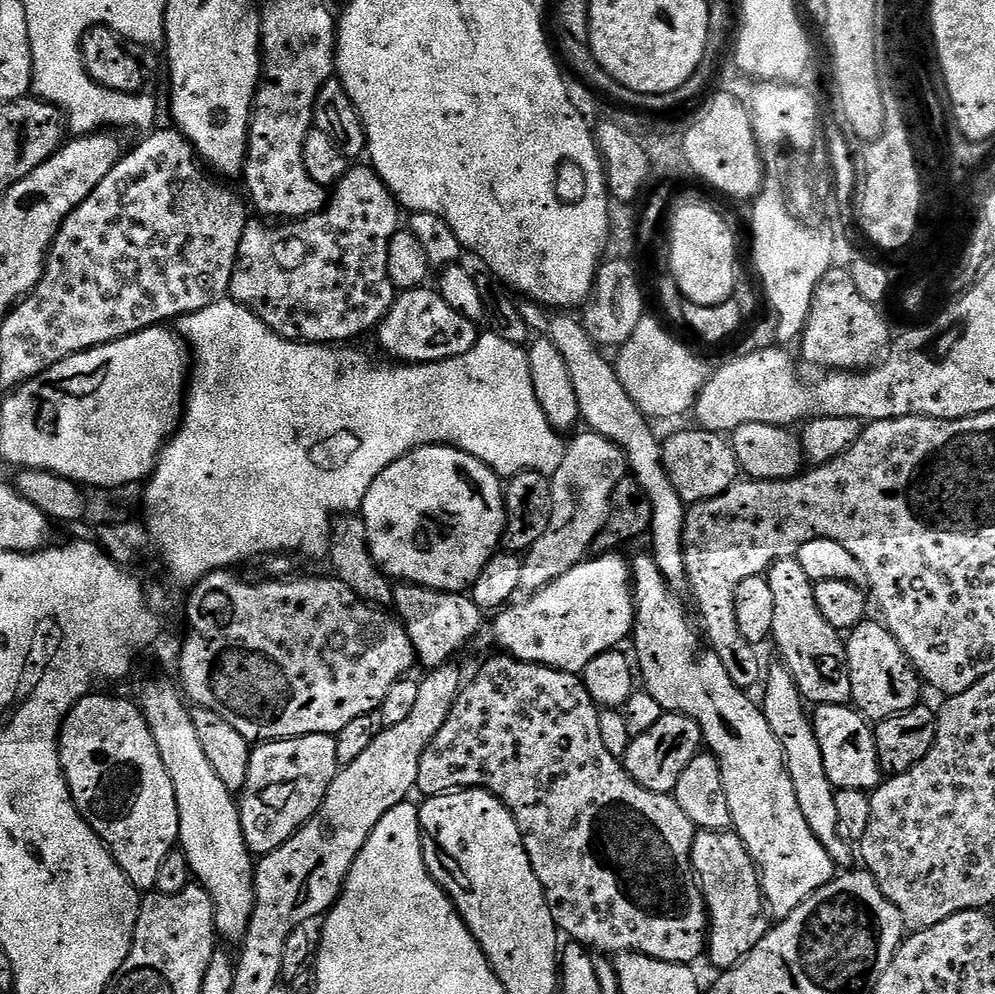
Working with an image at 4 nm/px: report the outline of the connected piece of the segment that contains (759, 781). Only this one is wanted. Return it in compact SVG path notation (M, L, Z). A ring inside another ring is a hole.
M644 554L644 556L638 557L636 561L633 559L630 567L632 569L632 591L636 597L636 625L632 628L630 644L636 647L634 664L638 669L639 679L640 676L644 679L644 684L642 684L643 691L654 694L654 699L658 701L658 706L662 706L665 712L676 712L680 716L688 716L690 719L698 722L700 733L704 736L704 744L706 745L707 751L715 756L722 770L722 786L726 790L726 802L730 802L732 828L736 835L742 838L746 850L752 855L752 861L754 861L757 868L760 869L760 889L764 892L765 905L773 917L783 918L789 916L794 910L798 910L798 906L802 906L802 902L806 902L806 898L810 898L810 894L814 894L818 889L822 886L826 886L834 879L834 865L830 858L830 854L826 854L822 842L818 842L818 838L814 838L814 830L810 830L810 826L806 826L806 818L802 818L802 810L798 810L798 798L794 798L794 782L790 782L790 774L784 765L782 742L778 742L778 738L774 738L774 730L770 730L770 722L766 722L763 707L761 707L757 701L755 704L755 702L748 697L751 695L749 695L745 689L739 688L730 678L730 674L726 674L726 666L722 666L718 654L714 654L711 650L703 650L704 652L700 652L700 644L702 648L701 637L698 635L697 629L695 632L695 630L688 625L688 614L682 608L681 602L676 598L677 593L674 591L672 585L666 582L662 570L658 570L655 558L650 554Z

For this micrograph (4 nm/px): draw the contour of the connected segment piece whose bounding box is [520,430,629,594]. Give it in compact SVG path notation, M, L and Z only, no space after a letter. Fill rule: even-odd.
M591 430L581 431L581 436L573 435L570 443L564 449L562 466L550 477L552 481L552 509L550 510L550 522L546 526L546 534L534 542L529 552L523 553L521 589L525 593L541 592L542 589L554 578L562 578L566 570L570 570L575 564L589 555L592 543L596 541L596 535L603 528L607 528L610 517L613 515L612 495L618 486L618 482L629 475L628 459L624 452L614 442L602 438L597 432Z

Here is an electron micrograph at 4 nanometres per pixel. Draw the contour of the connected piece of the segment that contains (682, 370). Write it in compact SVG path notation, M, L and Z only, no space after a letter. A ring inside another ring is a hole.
M644 318L634 330L633 336L618 348L618 354L620 357L615 357L614 360L618 378L622 386L626 386L626 394L630 394L632 401L642 409L645 416L653 421L672 420L675 416L682 415L683 412L693 411L696 397L699 396L706 379L704 364L696 360L695 354L686 345L679 344L658 321Z

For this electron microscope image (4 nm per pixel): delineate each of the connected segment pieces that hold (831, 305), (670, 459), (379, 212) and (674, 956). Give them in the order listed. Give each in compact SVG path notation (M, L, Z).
M833 266L818 282L810 306L804 335L798 341L799 355L805 365L813 364L816 370L867 370L885 355L890 344L888 324L881 309L866 302L854 290L854 278L847 267Z
M693 429L676 432L662 444L666 474L673 483L674 490L688 506L725 493L737 483L740 476L737 456L728 440L721 433Z
M367 163L364 164L358 165L357 168L356 165L349 167L347 174L331 189L328 204L322 211L315 212L313 216L303 216L300 220L287 222L265 222L260 218L249 219L246 230L242 234L242 242L238 242L238 258L228 287L231 299L235 300L237 304L249 308L267 328L277 332L284 340L298 340L301 344L322 344L325 346L340 346L345 342L356 342L352 340L366 335L371 328L372 331L379 329L386 314L394 306L398 290L393 286L388 273L388 251L390 250L390 238L394 238L394 234L401 231L402 216L400 220L400 215L402 215L402 209L396 197L386 186L386 182L382 182L382 178L376 173L375 168Z
M495 654L480 668L480 673L473 678L472 681L463 685L462 691L452 703L450 714L446 718L446 722L442 726L442 730L438 730L438 734L434 734L434 738L430 742L430 746L426 746L426 750L422 754L422 762L418 762L418 778L416 779L415 791L421 792L421 797L442 796L446 792L455 792L457 789L466 788L482 788L493 792L499 800L510 810L510 814L514 818L514 822L518 822L518 830L522 834L522 842L526 846L526 854L530 858L530 866L534 866L534 874L538 874L538 882L542 882L542 890L546 894L546 902L550 906L550 914L554 914L554 922L557 929L569 941L582 944L585 948L592 952L603 952L607 954L615 954L618 952L637 952L638 954L646 954L650 958L658 958L662 962L674 962L675 964L695 965L695 960L699 956L703 957L706 952L708 942L708 907L704 901L704 895L700 889L696 879L696 873L692 870L692 847L694 846L694 838L698 829L694 826L694 822L690 822L690 818L686 818L686 814L682 811L682 806L678 806L675 795L666 792L651 792L642 786L638 786L638 782L634 782L634 778L630 778L630 774L624 769L623 763L606 750L605 744L602 743L601 731L599 730L599 714L601 709L595 700L586 690L583 679L579 675L571 672L563 672L557 668L547 668L541 664L527 664L524 660L516 660L507 654Z

